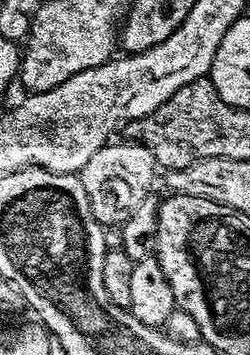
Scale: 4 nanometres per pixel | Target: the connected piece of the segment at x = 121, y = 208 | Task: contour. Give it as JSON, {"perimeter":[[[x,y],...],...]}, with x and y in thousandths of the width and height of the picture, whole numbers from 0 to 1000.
{"perimeter":[[[432,400],[416,417],[388,423],[356,456],[308,487],[324,524],[340,524],[340,546],[356,558],[356,580],[372,592],[372,614],[416,637],[484,637],[608,549],[604,527],[620,518],[628,465],[620,439],[572,406],[504,400],[460,406]]]}

